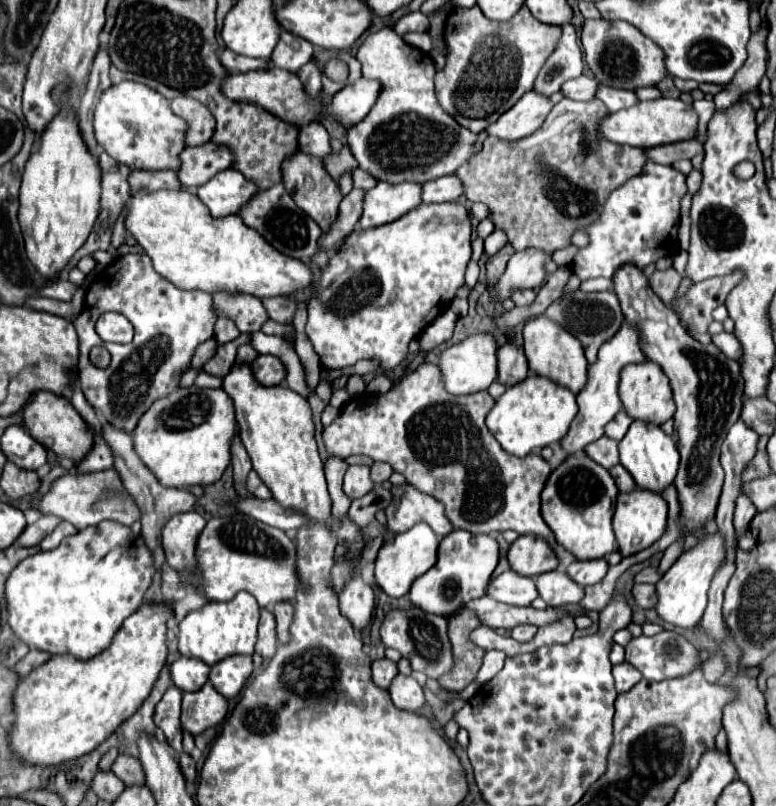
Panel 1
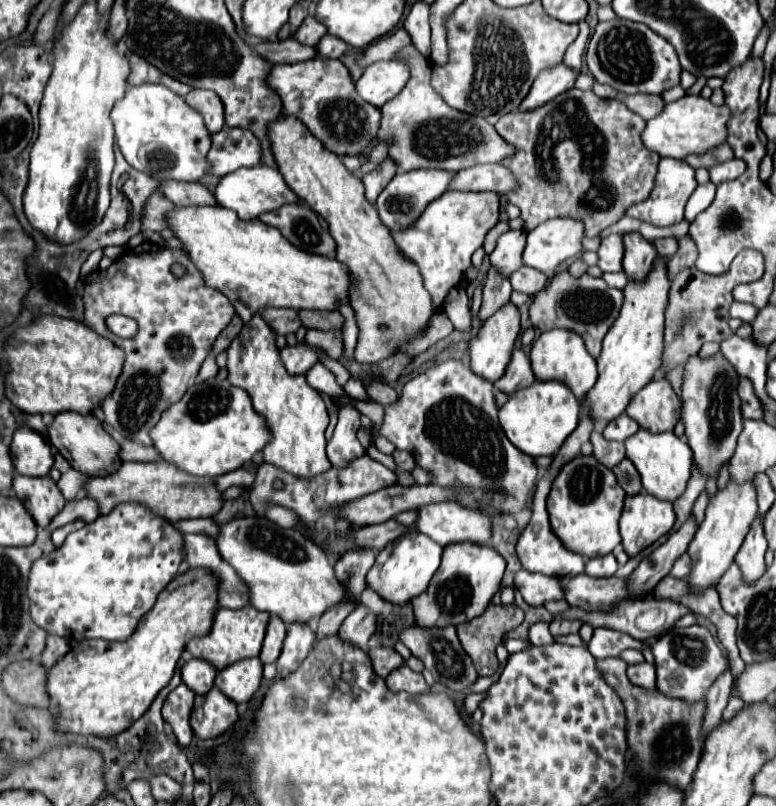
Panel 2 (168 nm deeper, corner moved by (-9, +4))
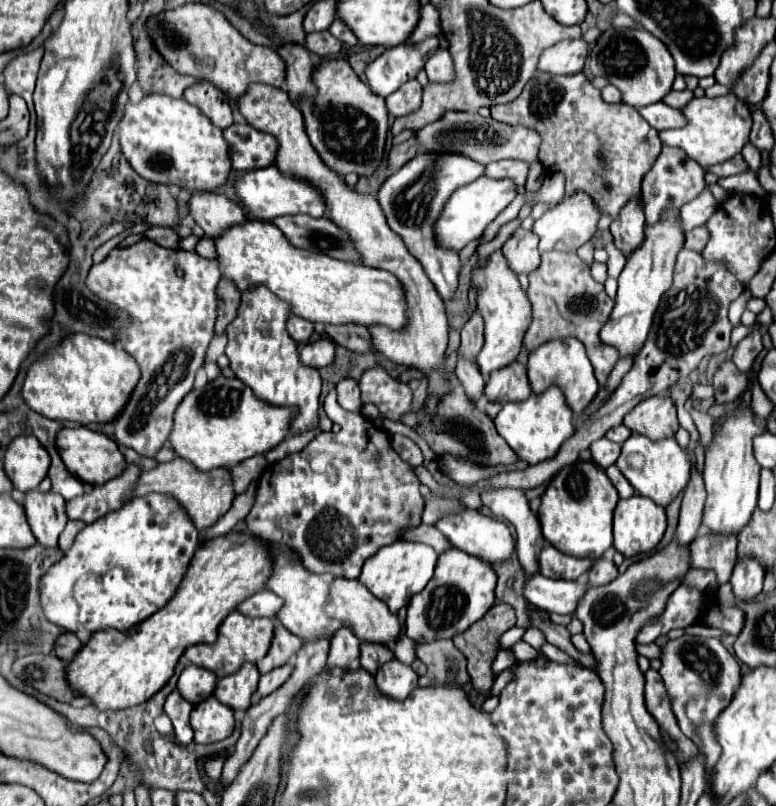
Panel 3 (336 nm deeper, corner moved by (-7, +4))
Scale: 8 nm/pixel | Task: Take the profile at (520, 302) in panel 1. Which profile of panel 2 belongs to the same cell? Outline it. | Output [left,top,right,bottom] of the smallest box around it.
[510,265,548,295]

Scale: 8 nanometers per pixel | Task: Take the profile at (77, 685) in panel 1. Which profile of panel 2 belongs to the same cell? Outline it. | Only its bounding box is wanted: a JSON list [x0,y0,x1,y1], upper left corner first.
[48,569,216,737]

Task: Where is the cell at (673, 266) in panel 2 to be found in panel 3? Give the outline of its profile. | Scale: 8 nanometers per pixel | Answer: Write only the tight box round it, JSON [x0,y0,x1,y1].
[684,227,708,253]

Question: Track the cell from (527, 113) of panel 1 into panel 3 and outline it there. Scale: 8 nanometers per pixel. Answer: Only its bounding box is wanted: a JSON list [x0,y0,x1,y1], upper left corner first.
[538,41,588,75]

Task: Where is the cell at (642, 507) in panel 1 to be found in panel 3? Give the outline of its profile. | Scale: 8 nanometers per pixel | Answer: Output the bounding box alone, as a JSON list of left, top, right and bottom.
[614,495,666,557]

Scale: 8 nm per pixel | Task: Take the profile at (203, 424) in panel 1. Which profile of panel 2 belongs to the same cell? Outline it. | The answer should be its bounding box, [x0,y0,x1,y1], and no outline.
[150,377,270,477]

